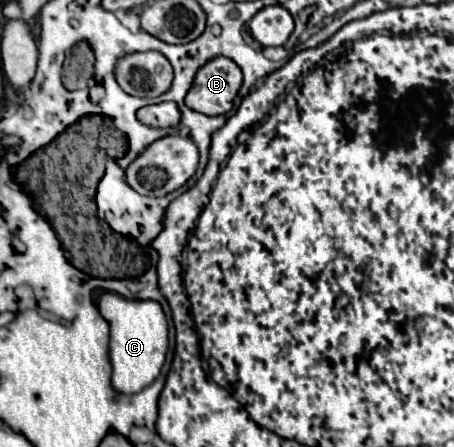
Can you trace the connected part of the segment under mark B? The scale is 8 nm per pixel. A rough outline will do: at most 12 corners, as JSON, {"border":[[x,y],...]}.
{"border":[[225,56],[195,74],[185,104],[207,116],[233,108],[241,68]]}

